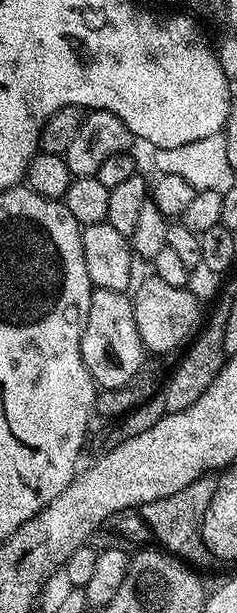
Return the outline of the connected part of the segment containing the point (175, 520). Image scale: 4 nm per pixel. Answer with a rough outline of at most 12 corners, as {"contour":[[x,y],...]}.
{"contour":[[216,478],[140,508],[152,538],[201,569],[213,558],[201,535]]}

